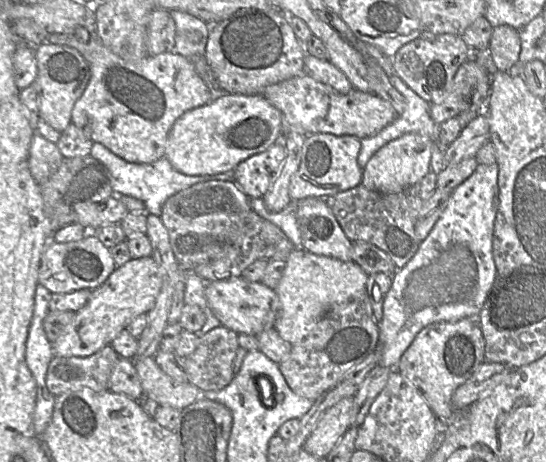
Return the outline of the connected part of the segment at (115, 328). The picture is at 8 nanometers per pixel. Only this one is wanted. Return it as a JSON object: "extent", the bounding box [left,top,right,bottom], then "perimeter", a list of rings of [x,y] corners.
{"extent":[52,256,161,357],"perimeter":[[[152,256],[130,259],[117,266],[102,285],[92,290],[86,305],[75,313],[64,333],[52,343],[54,356],[86,357],[110,345],[135,317],[147,314],[154,307],[161,286],[161,276]]]}

